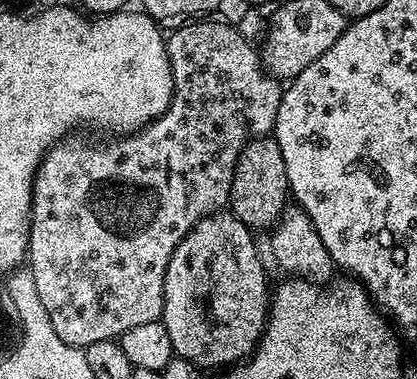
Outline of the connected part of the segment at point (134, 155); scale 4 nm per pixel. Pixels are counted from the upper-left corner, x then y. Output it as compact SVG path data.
M188 21L171 36L167 36L168 60L172 66L172 100L164 113L153 123L134 131L131 135L109 138L109 143L79 143L76 137L65 137L53 144L52 148L40 160L36 171L36 180L32 183L32 220L28 234L27 270L34 277L34 285L38 289L38 297L42 297L42 305L46 305L46 313L50 317L50 325L54 325L54 333L66 341L66 345L86 348L94 345L94 341L107 339L119 340L126 329L134 329L137 325L146 325L149 321L161 322L164 314L164 278L166 265L170 265L170 257L179 243L191 233L200 219L208 215L223 212L229 206L228 198L234 181L234 169L242 149L249 139L264 137L275 128L278 117L278 105L282 94L281 80L268 74L262 66L261 56L248 44L248 39L233 24L225 21L204 23L208 21Z

